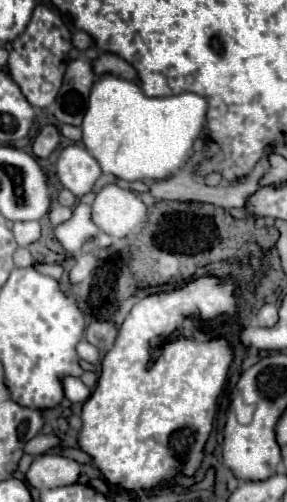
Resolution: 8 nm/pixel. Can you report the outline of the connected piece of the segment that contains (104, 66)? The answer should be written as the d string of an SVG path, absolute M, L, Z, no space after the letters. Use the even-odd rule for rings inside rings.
M102 53L94 63L92 69L96 75L100 73L116 73L116 77L124 77L126 81L136 81L136 71L130 63L126 63L124 59L120 59L118 55L112 53Z

